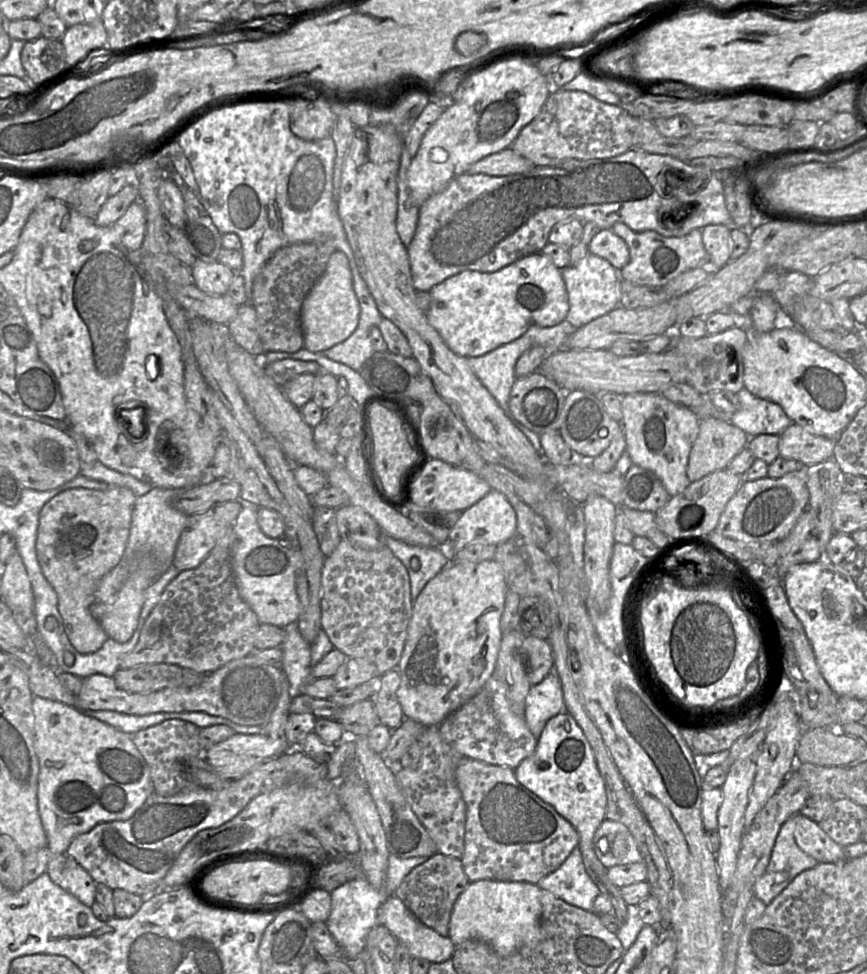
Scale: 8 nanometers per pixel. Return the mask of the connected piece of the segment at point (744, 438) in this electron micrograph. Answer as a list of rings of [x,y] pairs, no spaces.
[[[707,418],[699,420],[699,431],[689,453],[686,475],[690,482],[725,469],[732,458],[746,447],[749,436],[728,419]]]

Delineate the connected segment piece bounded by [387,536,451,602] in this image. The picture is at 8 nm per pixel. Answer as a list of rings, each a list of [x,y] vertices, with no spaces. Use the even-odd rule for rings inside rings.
[[[387,536],[387,546],[407,569],[412,602],[426,584],[451,563],[451,553],[444,547],[410,545],[391,536]]]

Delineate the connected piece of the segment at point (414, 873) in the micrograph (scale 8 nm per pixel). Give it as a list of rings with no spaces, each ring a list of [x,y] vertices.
[[[437,853],[415,867],[397,888],[395,895],[427,927],[448,937],[453,906],[469,884],[461,860]]]

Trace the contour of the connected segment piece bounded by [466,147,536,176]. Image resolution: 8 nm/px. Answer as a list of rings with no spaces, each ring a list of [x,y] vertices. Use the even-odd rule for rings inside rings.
[[[508,147],[475,162],[468,168],[466,173],[505,176],[527,172],[535,167],[531,161]]]

